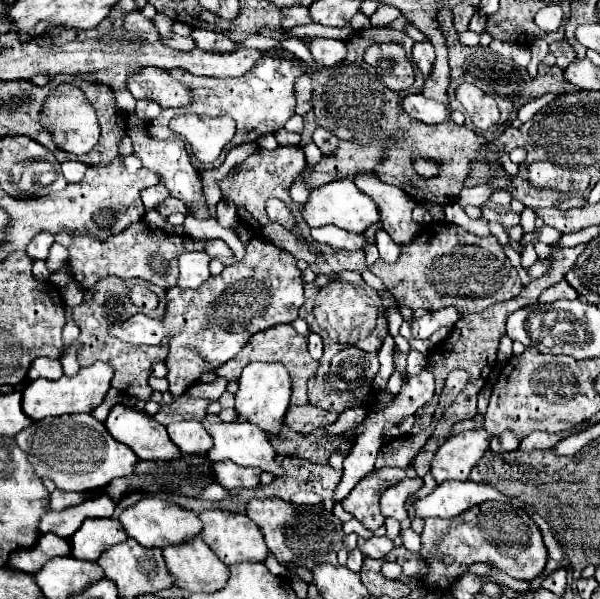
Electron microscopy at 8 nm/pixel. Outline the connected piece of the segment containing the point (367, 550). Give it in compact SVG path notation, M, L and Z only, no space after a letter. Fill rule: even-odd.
M382 536L382 538L370 538L370 540L362 540L362 538L358 538L358 548L360 548L360 552L364 554L364 556L368 556L368 558L382 558L382 556L386 556L392 548L394 548L394 544L392 544L392 540L390 538L386 538L386 536Z

